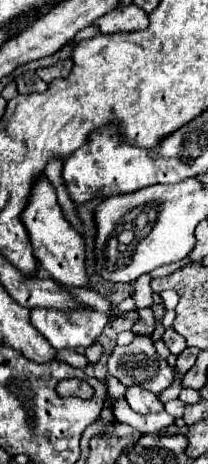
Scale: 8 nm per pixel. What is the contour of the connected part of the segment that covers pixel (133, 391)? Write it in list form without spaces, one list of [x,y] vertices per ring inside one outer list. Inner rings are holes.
[[[129,386],[125,392],[125,398],[127,398],[131,410],[141,412],[141,414],[163,410],[163,404],[159,402],[159,398],[155,394],[151,394],[149,390],[143,390],[141,386]]]

